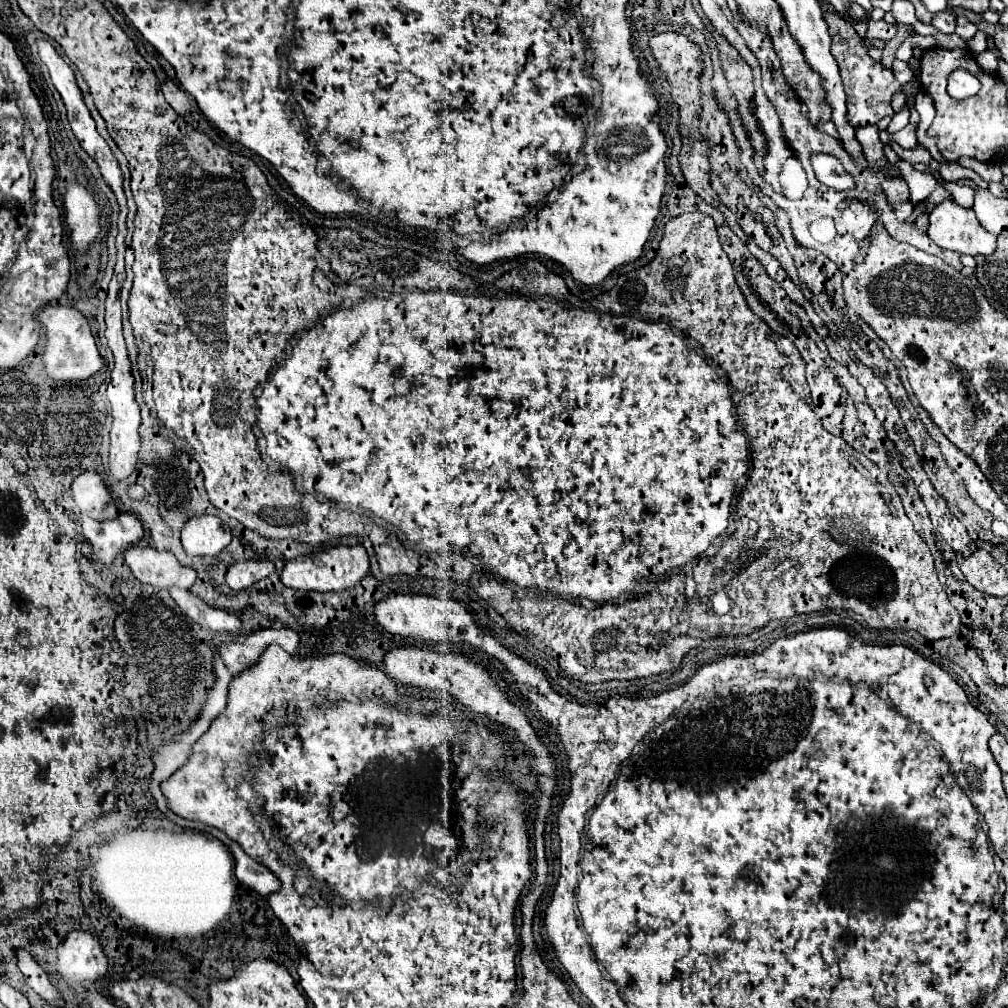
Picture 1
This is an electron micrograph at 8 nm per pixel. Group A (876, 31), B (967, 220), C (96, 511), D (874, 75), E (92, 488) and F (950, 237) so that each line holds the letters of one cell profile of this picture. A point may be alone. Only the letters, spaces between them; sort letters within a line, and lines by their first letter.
A
B F
C E
D

